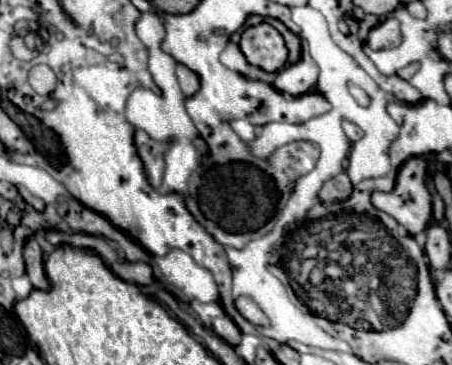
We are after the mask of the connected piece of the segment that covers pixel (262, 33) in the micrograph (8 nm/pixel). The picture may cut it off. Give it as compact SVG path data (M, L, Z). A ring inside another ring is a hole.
M258 24L244 30L240 50L246 60L266 72L278 72L286 66L288 48L284 38L270 24Z

